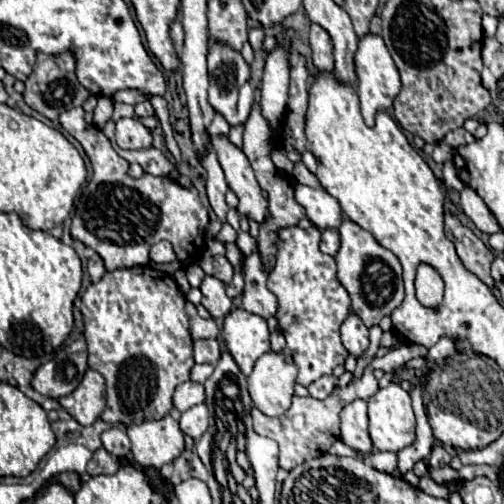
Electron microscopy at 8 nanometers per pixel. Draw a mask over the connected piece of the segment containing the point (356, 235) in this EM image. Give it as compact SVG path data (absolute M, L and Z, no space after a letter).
M344 217L338 231L342 239L340 251L336 253L338 281L352 299L352 311L364 321L366 327L374 327L382 321L382 317L388 317L404 301L400 261L392 251L384 249L368 231L352 223L348 217Z

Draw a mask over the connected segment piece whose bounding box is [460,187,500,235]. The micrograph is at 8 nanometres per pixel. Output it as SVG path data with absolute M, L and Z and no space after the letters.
M464 187L460 191L460 205L464 209L464 213L474 221L474 225L482 231L482 233L500 233L500 225L496 221L496 217L492 215L492 211L488 209L488 205L484 203L484 199L470 187Z

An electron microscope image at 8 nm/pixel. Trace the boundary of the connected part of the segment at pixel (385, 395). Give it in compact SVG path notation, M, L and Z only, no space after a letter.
M390 383L384 389L378 389L376 395L368 399L368 417L370 417L370 437L378 451L398 453L404 447L410 447L416 441L416 419L410 405L410 395L398 383Z

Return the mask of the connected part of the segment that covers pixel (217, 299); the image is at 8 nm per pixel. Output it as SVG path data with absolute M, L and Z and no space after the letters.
M206 277L200 285L202 291L202 305L214 319L224 319L230 309L232 301L226 295L226 285L220 283L216 277Z

